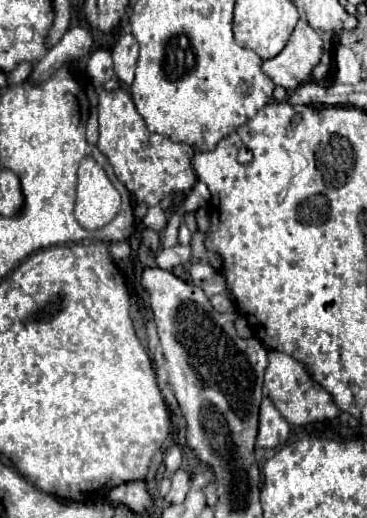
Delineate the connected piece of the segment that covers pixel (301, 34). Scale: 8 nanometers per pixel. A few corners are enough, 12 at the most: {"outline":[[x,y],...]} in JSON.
{"outline":[[298,21],[264,73],[288,91],[320,63],[322,37]]}

